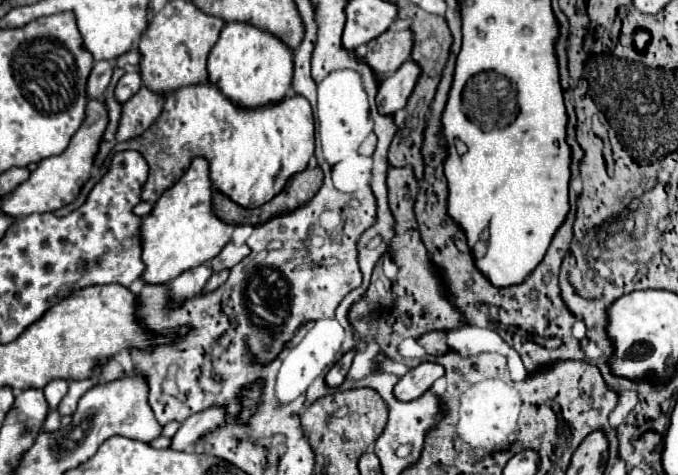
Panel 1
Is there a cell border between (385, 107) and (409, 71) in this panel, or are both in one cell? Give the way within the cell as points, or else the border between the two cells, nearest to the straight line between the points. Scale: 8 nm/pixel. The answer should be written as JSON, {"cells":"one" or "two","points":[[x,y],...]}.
{"cells":"one","points":[[395,82]]}

